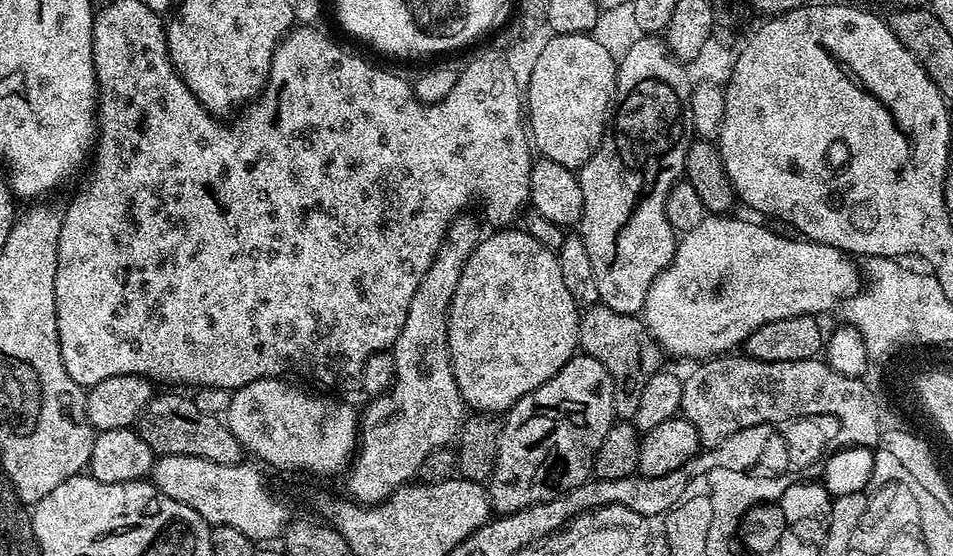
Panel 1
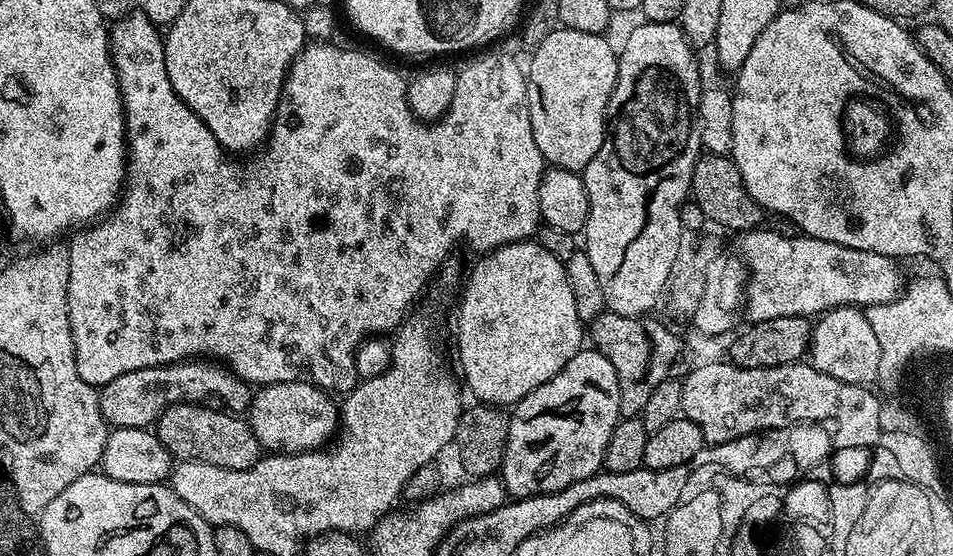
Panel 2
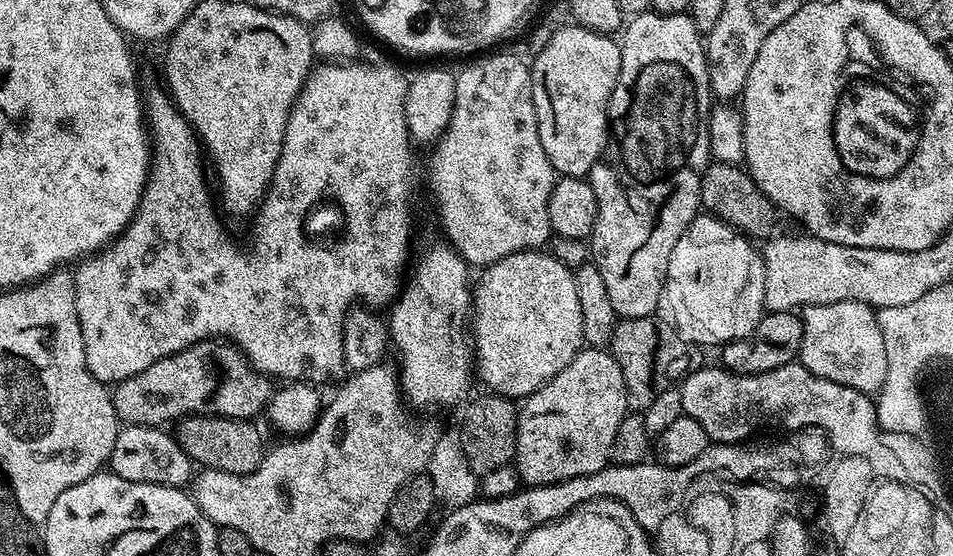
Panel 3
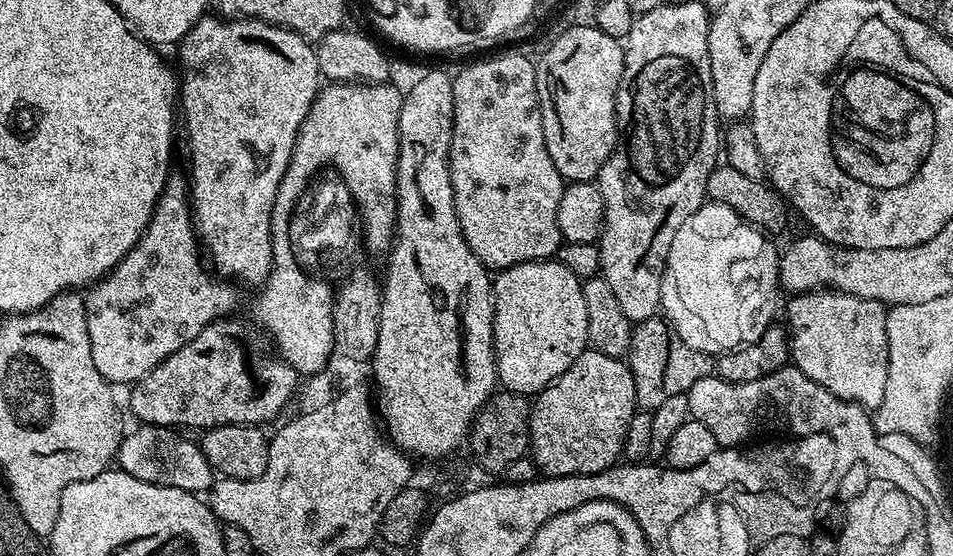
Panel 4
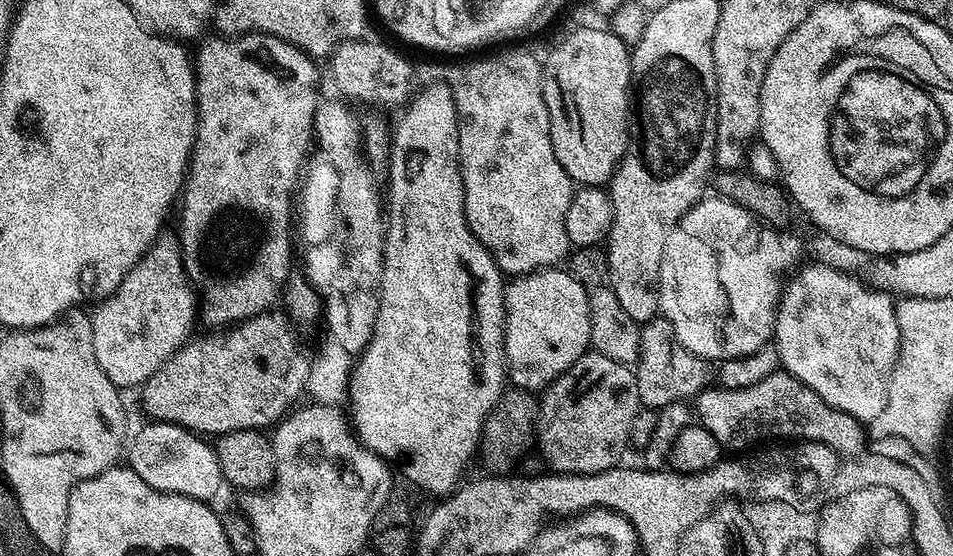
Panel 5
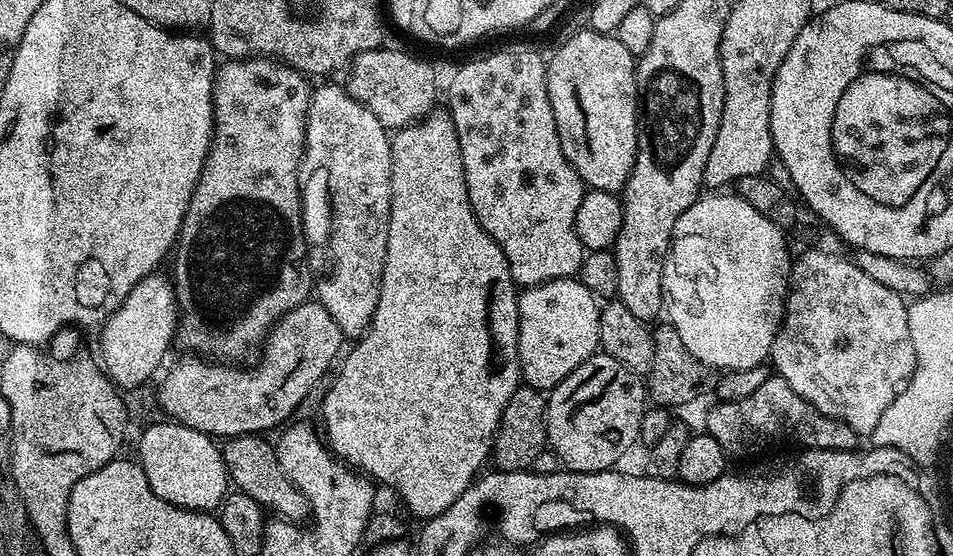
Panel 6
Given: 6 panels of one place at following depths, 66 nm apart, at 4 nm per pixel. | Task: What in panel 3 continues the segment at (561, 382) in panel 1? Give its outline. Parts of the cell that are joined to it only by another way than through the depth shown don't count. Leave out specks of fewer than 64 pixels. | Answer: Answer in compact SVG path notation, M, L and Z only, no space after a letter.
M585 347L550 382L546 382L537 392L523 397L519 405L516 428L516 454L514 467L525 485L542 487L547 484L561 484L563 480L573 480L579 476L589 476L609 467L614 446L614 434L622 426L630 409L626 398L626 382L622 370L604 348Z

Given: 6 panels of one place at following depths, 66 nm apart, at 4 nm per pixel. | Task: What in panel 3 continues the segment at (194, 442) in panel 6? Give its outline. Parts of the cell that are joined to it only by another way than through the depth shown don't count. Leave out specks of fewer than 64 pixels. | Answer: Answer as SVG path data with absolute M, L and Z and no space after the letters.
M130 424L121 427L114 442L110 471L118 478L126 478L126 482L161 484L178 488L187 485L193 479L194 465L186 450L180 448L180 443L171 431L160 426Z

